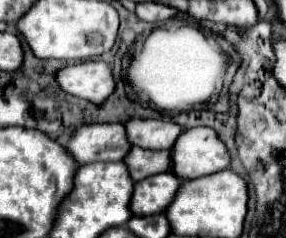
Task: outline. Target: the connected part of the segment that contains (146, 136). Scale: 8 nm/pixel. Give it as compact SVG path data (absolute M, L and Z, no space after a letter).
M131 118L123 126L125 126L127 140L133 146L149 148L149 150L169 150L169 146L173 146L173 142L183 132L181 126L163 120Z

